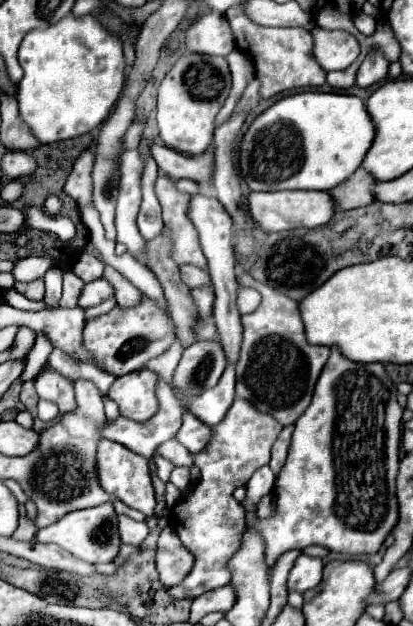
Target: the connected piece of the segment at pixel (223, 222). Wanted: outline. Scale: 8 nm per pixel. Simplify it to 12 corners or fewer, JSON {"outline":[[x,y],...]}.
{"outline":[[193,195],[215,289],[213,321],[227,361],[237,363],[241,313],[233,221],[215,197]]}

